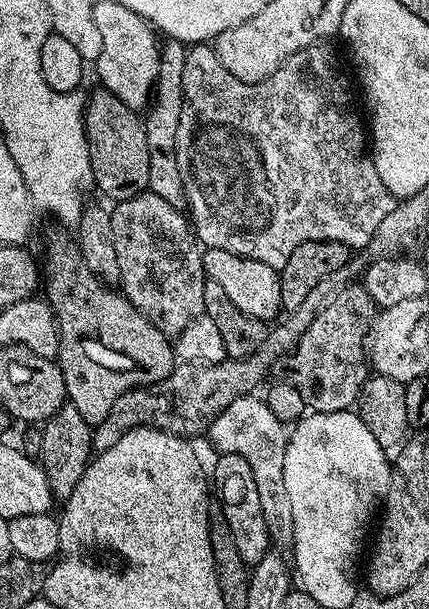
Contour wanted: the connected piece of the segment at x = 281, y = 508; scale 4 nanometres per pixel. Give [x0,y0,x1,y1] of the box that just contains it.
[207,395,293,542]

